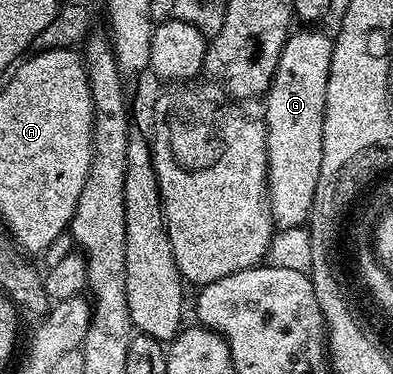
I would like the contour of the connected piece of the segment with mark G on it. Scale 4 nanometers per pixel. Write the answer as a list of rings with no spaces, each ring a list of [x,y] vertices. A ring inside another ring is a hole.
[[[299,29],[293,30],[289,34],[286,45],[282,49],[282,57],[278,61],[278,69],[274,73],[272,83],[266,92],[268,104],[264,107],[263,122],[266,124],[268,133],[268,189],[266,192],[266,202],[272,217],[272,222],[277,228],[282,227],[302,227],[308,222],[308,217],[312,213],[312,202],[314,201],[314,185],[318,185],[318,169],[322,169],[322,125],[324,124],[324,110],[326,109],[326,85],[328,84],[328,74],[330,73],[330,61],[332,60],[333,36],[320,29]]]

